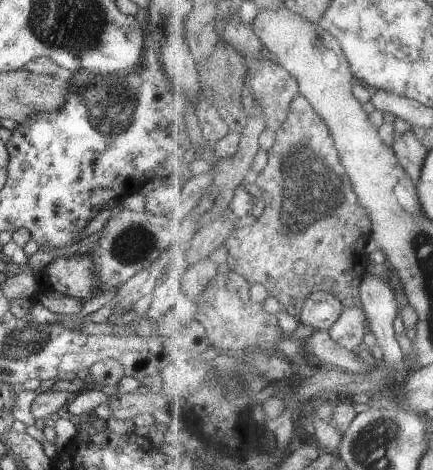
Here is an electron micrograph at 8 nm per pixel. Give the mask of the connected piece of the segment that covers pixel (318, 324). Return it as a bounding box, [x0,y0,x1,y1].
[299,291,345,332]

